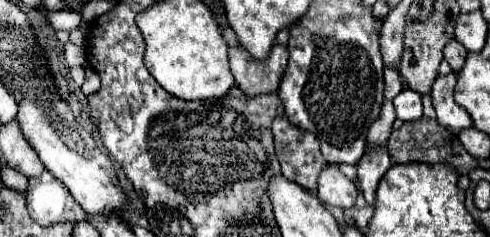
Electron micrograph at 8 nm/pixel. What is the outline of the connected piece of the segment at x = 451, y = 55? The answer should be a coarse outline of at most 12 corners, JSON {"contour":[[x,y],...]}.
{"contour":[[453,38],[445,46],[445,60],[459,72],[465,56],[465,46]]}

